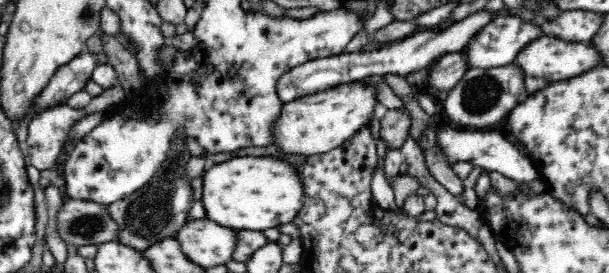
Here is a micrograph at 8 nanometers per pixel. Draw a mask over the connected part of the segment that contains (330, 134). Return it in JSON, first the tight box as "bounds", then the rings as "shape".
{"bounds":[273,80,381,156],"shape":[[[366,80],[343,83],[316,94],[303,96],[294,102],[285,103],[281,115],[273,124],[273,144],[289,154],[311,156],[339,148],[351,140],[355,132],[370,124],[375,113],[381,114],[378,92]]]}

